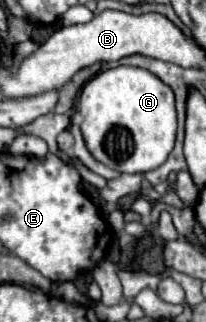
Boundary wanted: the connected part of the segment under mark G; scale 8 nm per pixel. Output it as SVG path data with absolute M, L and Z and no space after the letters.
M117 66L99 72L83 86L77 110L83 114L81 132L89 152L95 156L95 160L117 172L137 174L155 170L173 150L177 134L175 94L145 68Z

